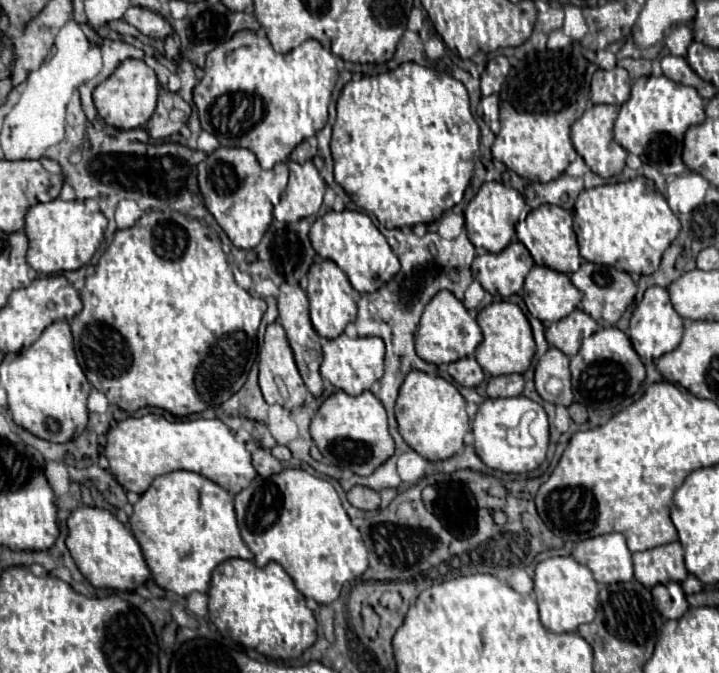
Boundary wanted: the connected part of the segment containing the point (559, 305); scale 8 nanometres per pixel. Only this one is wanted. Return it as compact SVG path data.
M533 266L523 290L527 294L523 299L529 314L541 322L559 322L579 308L583 298L567 274L547 266Z

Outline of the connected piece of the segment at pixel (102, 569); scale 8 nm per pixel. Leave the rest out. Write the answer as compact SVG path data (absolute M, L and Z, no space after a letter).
M79 506L67 518L67 526L69 526L67 548L77 568L81 570L81 574L95 588L135 592L139 586L143 586L151 578L151 572L147 568L139 542L135 540L131 530L123 526L111 512L101 508Z

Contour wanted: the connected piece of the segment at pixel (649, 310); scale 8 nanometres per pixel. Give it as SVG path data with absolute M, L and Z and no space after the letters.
M661 286L647 288L643 300L637 304L631 316L631 326L629 326L629 338L633 342L635 352L643 360L657 360L659 356L675 350L675 346L679 346L681 342L681 336L683 336L683 318L673 308L667 288Z

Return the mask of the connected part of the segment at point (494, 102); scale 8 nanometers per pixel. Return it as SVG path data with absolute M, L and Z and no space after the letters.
M497 94L482 97L480 105L483 112L484 121L492 122L499 119L499 96Z

